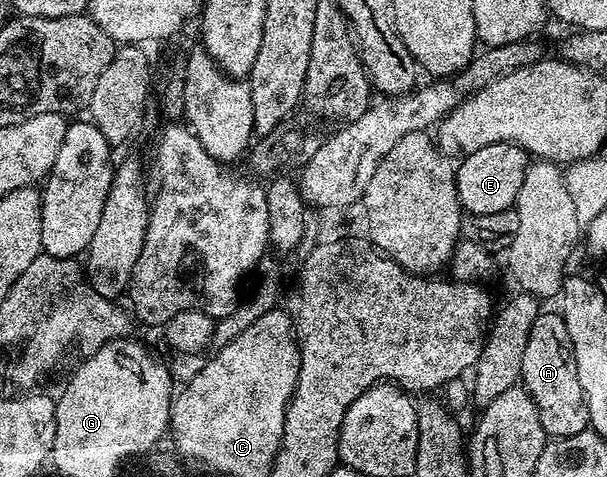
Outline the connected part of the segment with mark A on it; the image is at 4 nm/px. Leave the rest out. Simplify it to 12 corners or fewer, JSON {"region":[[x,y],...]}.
{"region":[[533,321],[521,362],[551,439],[588,430],[569,329]]}

